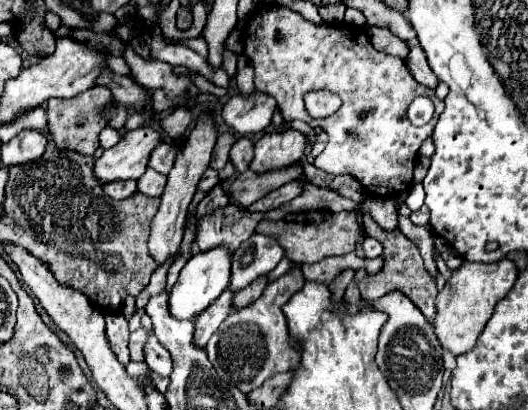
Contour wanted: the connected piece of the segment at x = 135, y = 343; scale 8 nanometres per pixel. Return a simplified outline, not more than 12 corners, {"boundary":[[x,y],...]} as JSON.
{"boundary":[[146,332],[130,334],[128,350],[132,362],[142,362]]}

